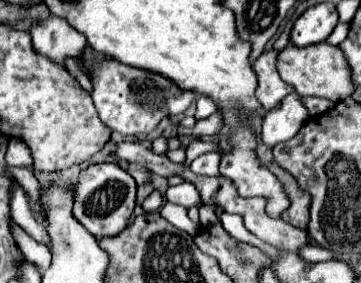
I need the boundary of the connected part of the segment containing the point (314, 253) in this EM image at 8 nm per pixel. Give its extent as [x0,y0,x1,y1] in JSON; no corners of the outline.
[299,245,331,263]

